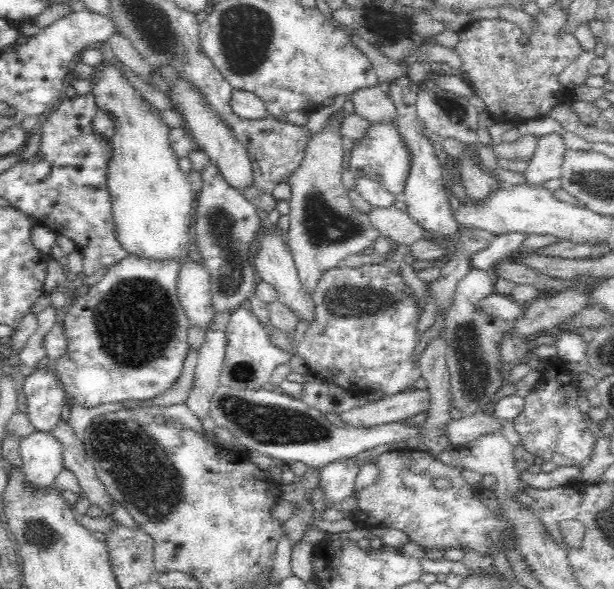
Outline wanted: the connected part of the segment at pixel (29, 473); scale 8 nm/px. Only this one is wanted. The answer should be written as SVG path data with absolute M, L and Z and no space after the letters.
M34 432L19 443L21 457L20 474L25 489L30 492L49 492L56 490L56 477L62 469L60 444L46 432Z

